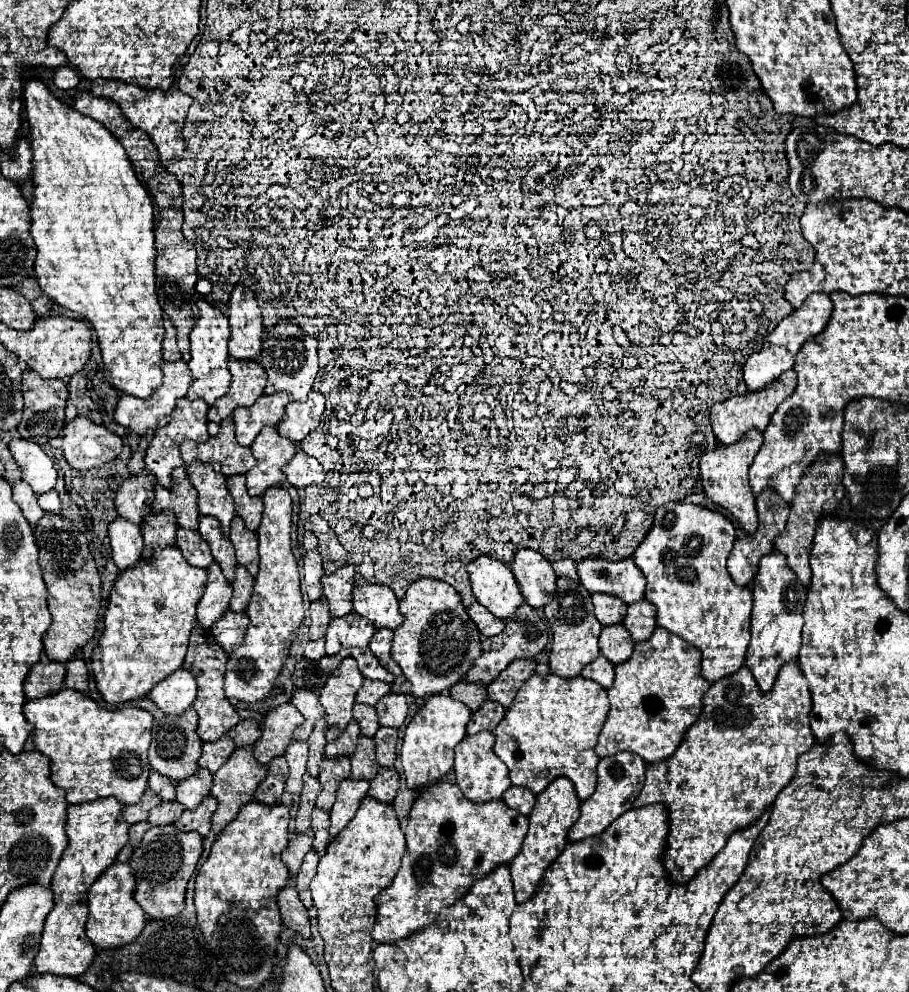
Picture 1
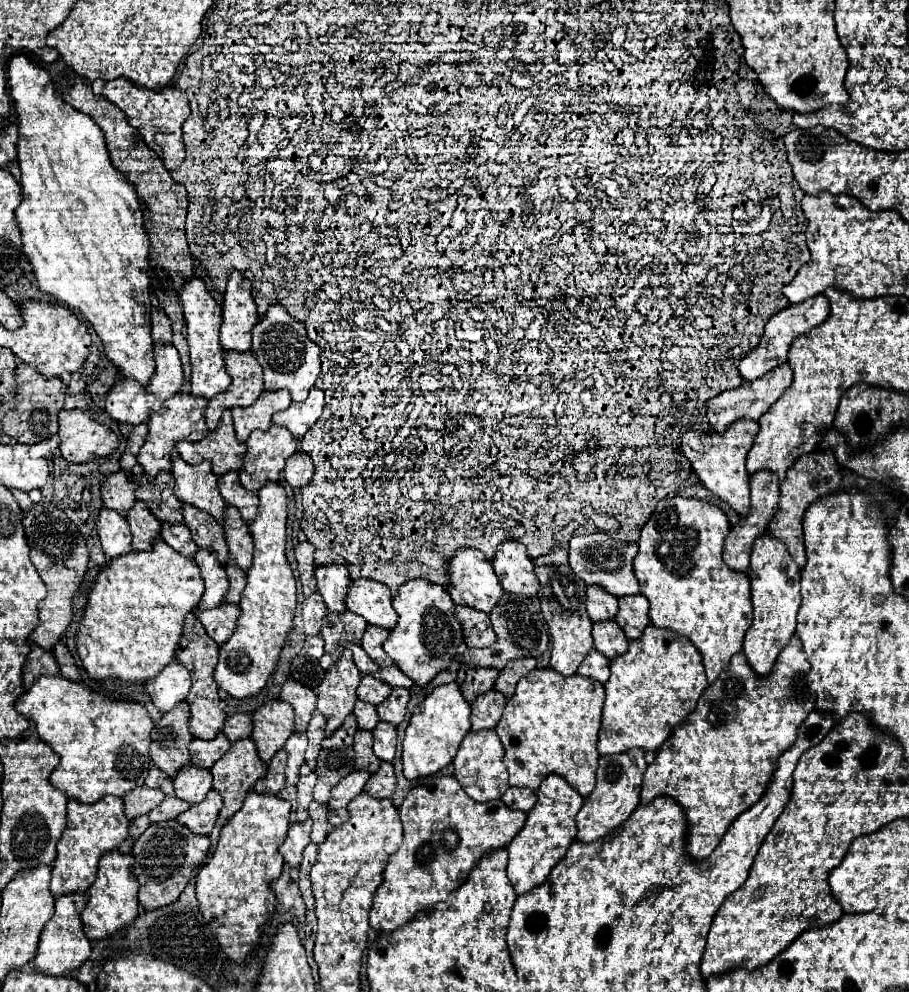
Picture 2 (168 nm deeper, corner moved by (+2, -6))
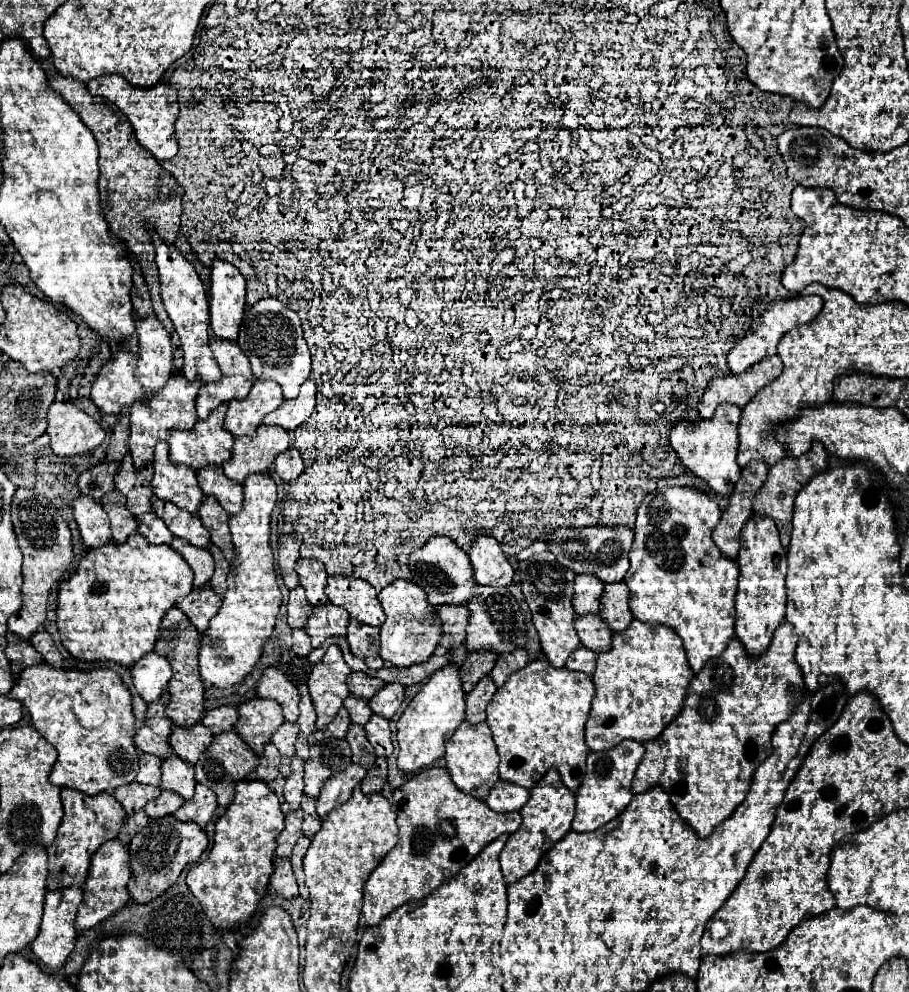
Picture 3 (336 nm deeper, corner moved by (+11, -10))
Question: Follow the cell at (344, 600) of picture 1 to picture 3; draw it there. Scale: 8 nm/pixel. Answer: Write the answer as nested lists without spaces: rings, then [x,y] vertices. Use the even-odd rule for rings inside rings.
[[[299,558],[295,562],[295,572],[299,574],[299,582],[307,592],[307,600],[311,606],[315,604],[327,604],[325,596],[325,584],[327,584],[327,572],[325,566],[319,560],[313,558]]]

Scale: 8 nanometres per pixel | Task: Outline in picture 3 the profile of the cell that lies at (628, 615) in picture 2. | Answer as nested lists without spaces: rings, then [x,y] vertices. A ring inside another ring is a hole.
[[[625,582],[605,584],[601,594],[601,606],[603,610],[599,608],[599,616],[613,632],[623,632],[631,624],[633,614],[629,612],[629,590]]]

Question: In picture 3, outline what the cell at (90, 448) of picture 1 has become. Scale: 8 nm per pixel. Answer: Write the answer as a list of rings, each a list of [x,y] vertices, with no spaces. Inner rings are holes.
[[[53,402],[49,406],[47,434],[53,452],[59,456],[89,452],[105,438],[103,428],[71,402]]]

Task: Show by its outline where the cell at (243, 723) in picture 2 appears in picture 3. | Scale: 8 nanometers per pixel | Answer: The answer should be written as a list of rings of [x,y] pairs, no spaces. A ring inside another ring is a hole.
[[[219,706],[219,708],[213,708],[209,712],[205,712],[203,716],[203,724],[213,732],[213,734],[221,734],[225,730],[233,730],[235,728],[235,722],[237,722],[237,708],[233,706]]]

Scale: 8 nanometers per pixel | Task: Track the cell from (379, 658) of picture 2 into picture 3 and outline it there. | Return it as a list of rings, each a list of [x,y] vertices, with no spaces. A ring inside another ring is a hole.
[[[351,618],[347,626],[347,642],[351,646],[351,652],[369,668],[383,668],[383,660],[379,656],[379,628],[365,626],[363,622]]]

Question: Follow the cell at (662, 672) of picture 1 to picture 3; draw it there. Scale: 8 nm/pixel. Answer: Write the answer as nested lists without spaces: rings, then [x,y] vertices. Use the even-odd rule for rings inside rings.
[[[637,618],[627,630],[613,634],[609,652],[595,654],[589,648],[579,646],[569,654],[565,666],[589,676],[593,674],[595,698],[585,724],[585,742],[595,752],[609,750],[623,740],[647,742],[657,738],[681,712],[689,680],[693,678],[681,638],[669,626],[647,624]]]

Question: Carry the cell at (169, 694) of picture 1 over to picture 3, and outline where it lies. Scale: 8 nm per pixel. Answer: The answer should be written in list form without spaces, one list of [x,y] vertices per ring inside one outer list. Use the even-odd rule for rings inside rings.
[[[155,650],[145,654],[141,660],[137,660],[137,664],[131,666],[131,676],[133,676],[133,684],[139,692],[139,696],[151,704],[153,700],[157,700],[163,692],[163,688],[169,684],[171,680],[171,666],[169,662],[159,656]]]

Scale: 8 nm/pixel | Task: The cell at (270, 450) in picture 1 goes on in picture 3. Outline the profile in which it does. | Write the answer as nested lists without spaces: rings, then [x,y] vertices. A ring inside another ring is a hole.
[[[279,426],[257,428],[257,436],[241,436],[235,438],[231,458],[223,466],[225,476],[237,482],[243,482],[253,472],[269,472],[273,468],[273,460],[277,454],[289,448],[289,434]]]

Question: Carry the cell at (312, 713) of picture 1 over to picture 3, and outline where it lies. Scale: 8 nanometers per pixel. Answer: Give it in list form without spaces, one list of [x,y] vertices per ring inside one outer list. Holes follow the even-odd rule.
[[[269,666],[261,672],[259,684],[257,684],[257,696],[259,698],[273,698],[281,704],[283,708],[283,716],[287,722],[295,722],[299,716],[299,696],[297,696],[297,688],[285,678],[285,674],[275,668]]]

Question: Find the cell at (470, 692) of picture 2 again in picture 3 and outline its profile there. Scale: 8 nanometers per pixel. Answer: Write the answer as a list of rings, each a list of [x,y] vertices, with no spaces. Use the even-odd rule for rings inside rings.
[[[477,650],[471,652],[465,660],[465,664],[461,666],[461,680],[463,680],[463,690],[471,692],[475,688],[475,684],[481,680],[481,676],[489,674],[493,664],[497,660],[497,654],[491,650]]]

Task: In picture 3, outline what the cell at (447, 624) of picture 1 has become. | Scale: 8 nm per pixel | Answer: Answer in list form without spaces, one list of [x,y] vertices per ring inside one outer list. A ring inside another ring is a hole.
[[[393,580],[379,592],[377,598],[385,612],[385,622],[381,624],[381,658],[399,668],[425,662],[439,646],[441,620],[435,608],[427,602],[423,588],[407,580]]]

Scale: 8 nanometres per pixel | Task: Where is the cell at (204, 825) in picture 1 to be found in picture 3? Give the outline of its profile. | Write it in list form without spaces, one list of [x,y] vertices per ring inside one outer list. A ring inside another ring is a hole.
[[[197,784],[195,786],[195,796],[185,800],[185,804],[173,816],[181,822],[195,822],[201,828],[205,828],[205,824],[211,820],[215,810],[217,810],[215,794],[207,786]]]

